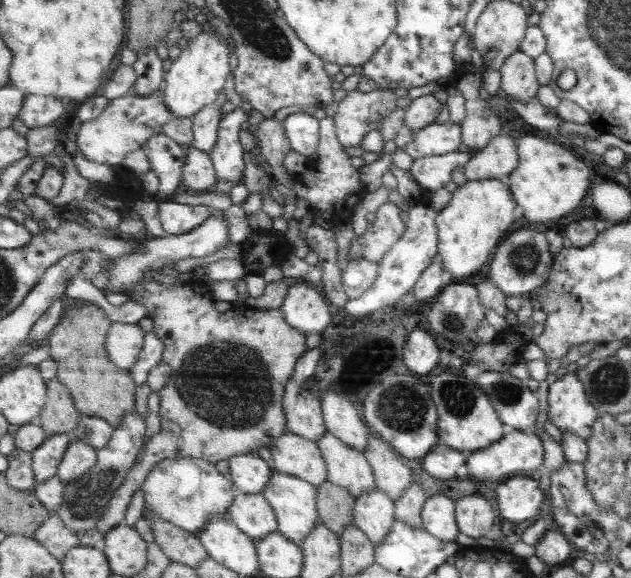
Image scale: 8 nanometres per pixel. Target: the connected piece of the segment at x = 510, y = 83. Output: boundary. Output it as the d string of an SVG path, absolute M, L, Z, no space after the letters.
M518 50L510 54L498 68L500 94L515 102L527 102L539 88L533 58Z

